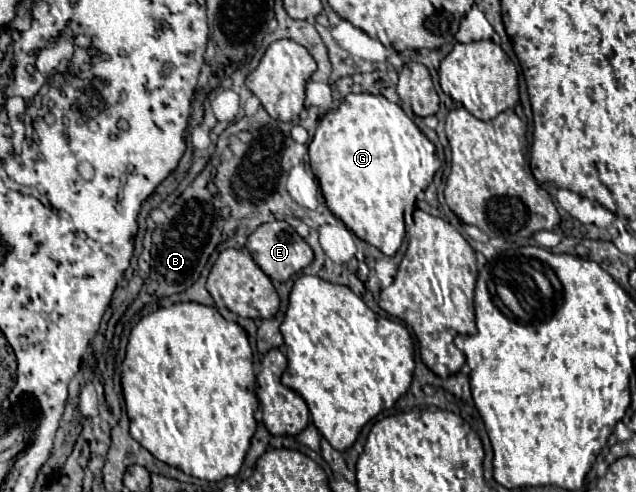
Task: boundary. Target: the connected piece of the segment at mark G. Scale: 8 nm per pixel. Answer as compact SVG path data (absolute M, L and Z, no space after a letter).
M347 94L335 110L329 110L317 124L317 132L308 145L313 174L319 180L327 208L349 230L367 244L379 248L385 256L393 256L405 238L405 224L413 224L417 195L423 192L441 166L435 146L423 136L399 104L375 94Z

